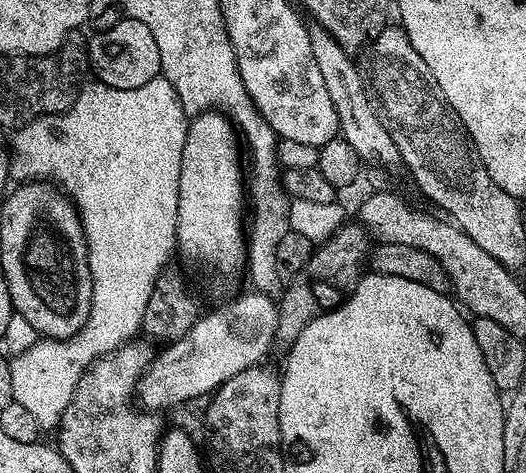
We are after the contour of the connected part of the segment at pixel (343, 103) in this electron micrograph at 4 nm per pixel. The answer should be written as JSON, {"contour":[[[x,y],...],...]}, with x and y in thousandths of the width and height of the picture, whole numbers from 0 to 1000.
{"contour":[[[599,53],[589,59],[591,112],[599,123],[599,137],[612,152],[614,175],[620,178],[622,197],[629,218],[639,230],[639,247],[644,252],[643,279],[656,298],[667,304],[677,323],[692,342],[713,340],[724,349],[755,349],[762,330],[749,298],[736,283],[702,207],[700,188],[694,186],[692,161],[679,142],[662,106],[644,97],[637,82],[629,82],[627,70],[610,55]]]}

